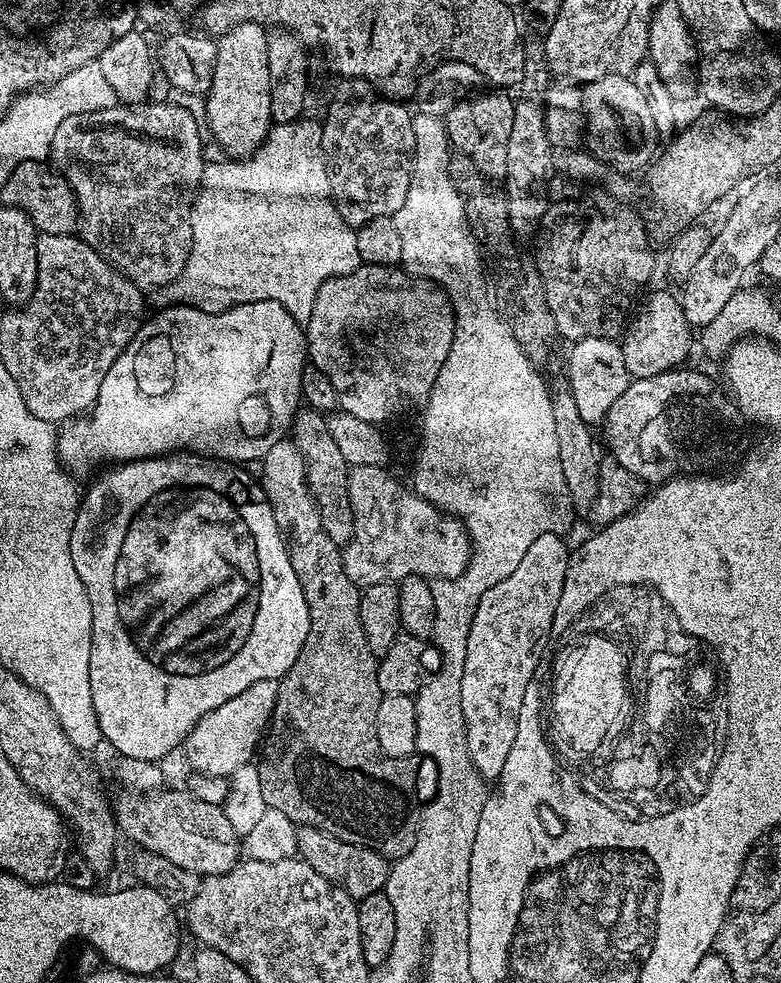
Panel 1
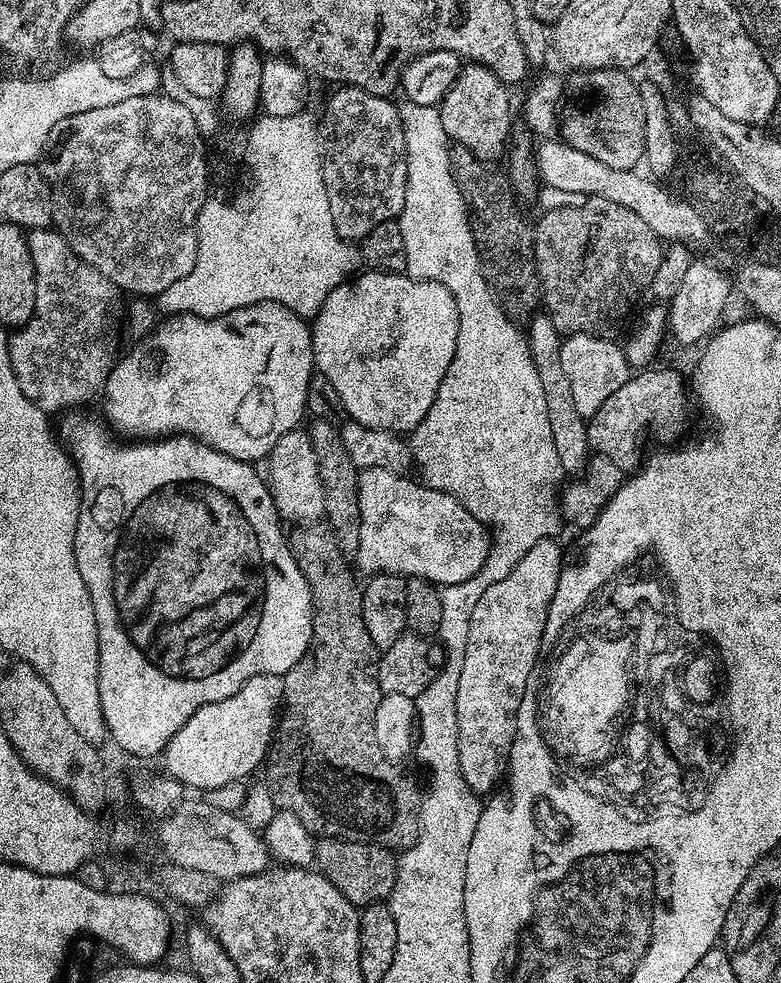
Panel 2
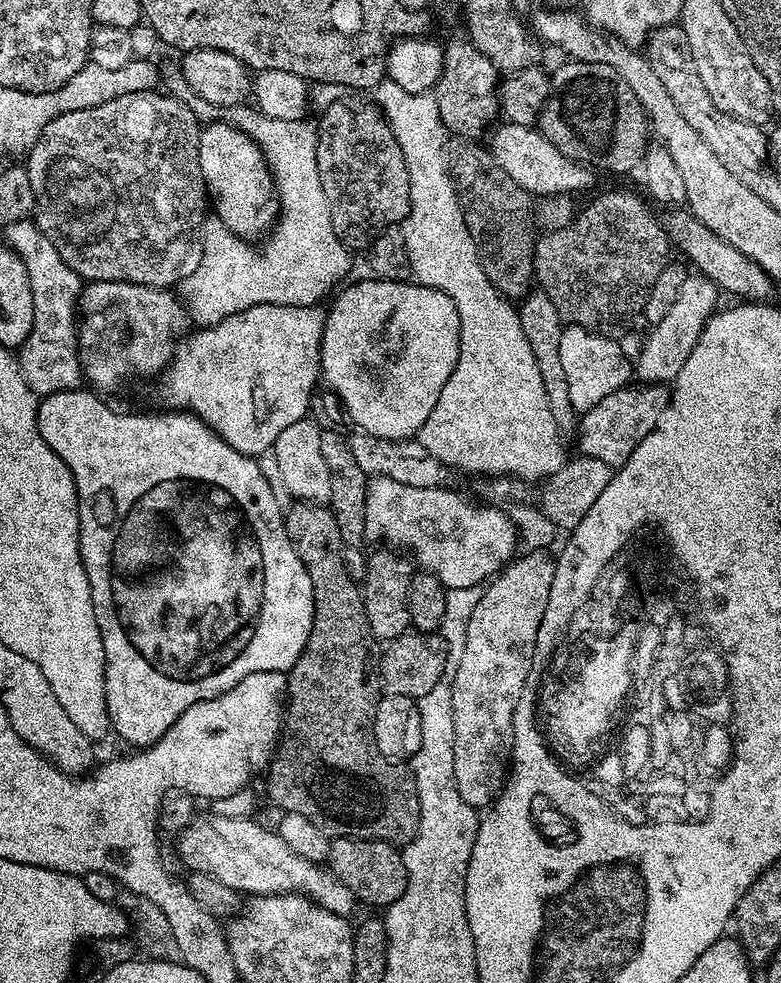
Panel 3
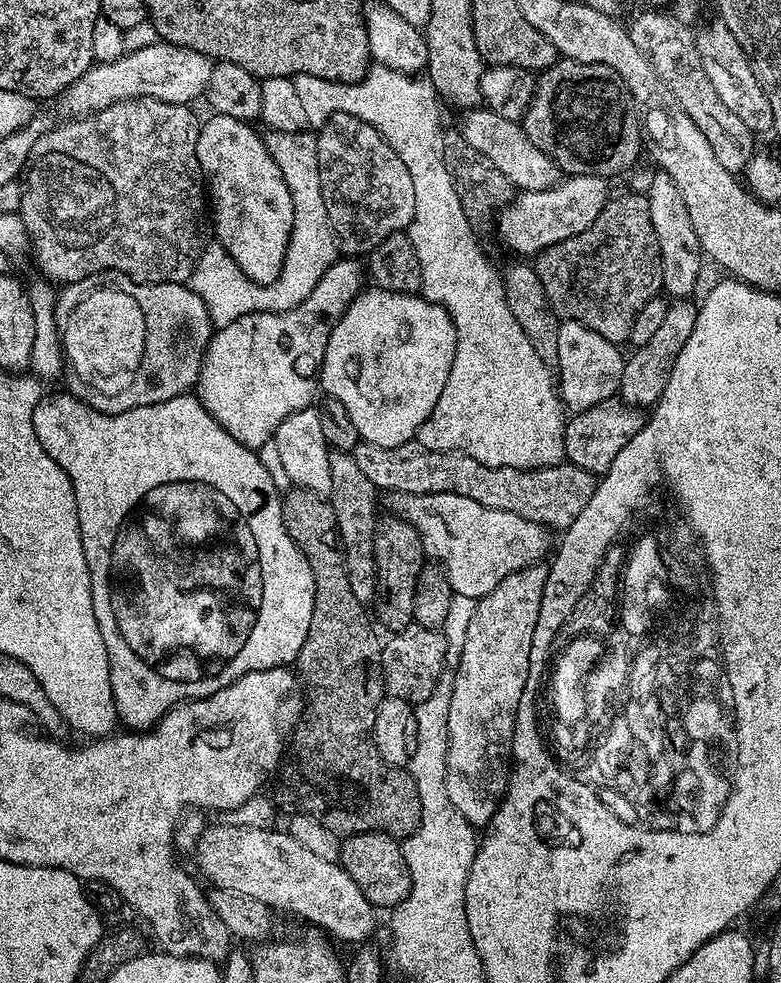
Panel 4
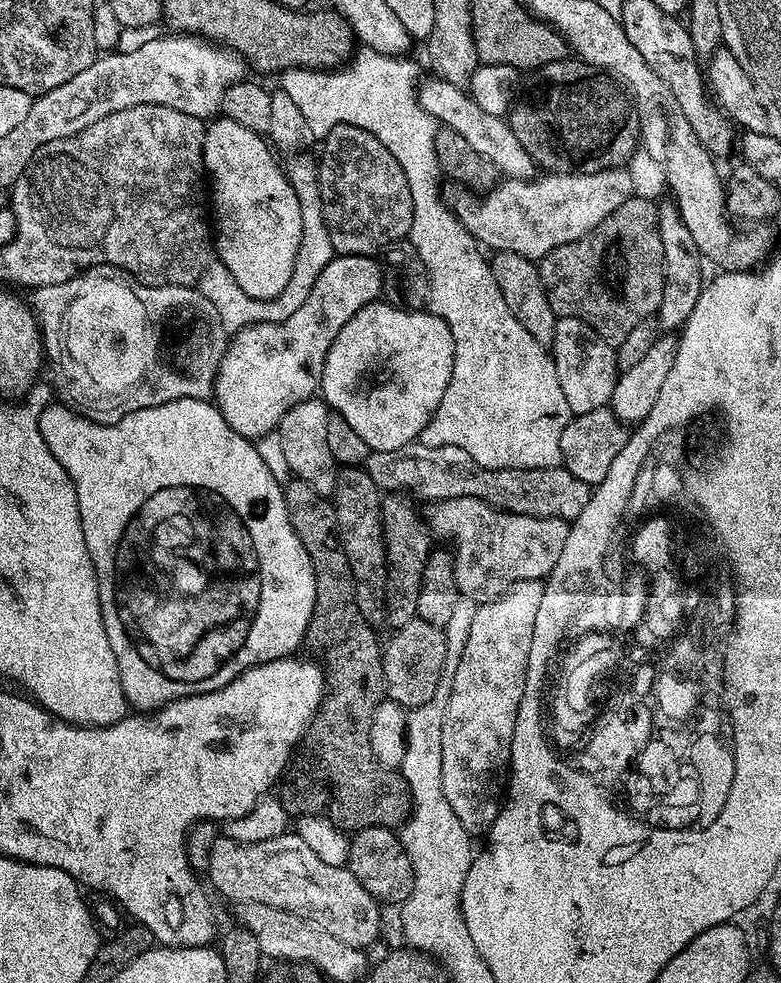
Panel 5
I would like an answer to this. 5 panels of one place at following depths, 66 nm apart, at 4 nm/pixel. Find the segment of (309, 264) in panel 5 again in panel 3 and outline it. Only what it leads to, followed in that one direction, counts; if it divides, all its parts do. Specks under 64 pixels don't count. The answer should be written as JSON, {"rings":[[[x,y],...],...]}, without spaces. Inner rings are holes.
{"rings":[[[241,106],[231,109],[231,123],[248,135],[262,150],[272,172],[272,181],[276,183],[276,198],[280,202],[280,215],[270,235],[263,241],[264,249],[259,252],[249,241],[241,240],[222,223],[215,214],[209,215],[204,222],[204,245],[202,262],[190,278],[178,285],[178,295],[188,309],[191,319],[197,325],[217,324],[230,314],[250,310],[250,306],[259,304],[281,304],[282,306],[319,305],[320,299],[331,293],[341,283],[340,279],[352,268],[353,253],[334,234],[334,222],[330,222],[330,206],[326,202],[326,193],[322,191],[322,178],[318,178],[318,134],[319,127],[311,124],[311,119],[289,122],[279,118],[266,118],[255,106]]]}

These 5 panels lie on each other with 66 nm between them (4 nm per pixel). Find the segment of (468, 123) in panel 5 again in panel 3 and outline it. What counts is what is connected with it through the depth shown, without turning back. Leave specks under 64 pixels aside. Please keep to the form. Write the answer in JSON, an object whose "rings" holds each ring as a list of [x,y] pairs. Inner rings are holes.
{"rings":[[[500,122],[491,132],[486,147],[492,153],[494,162],[498,162],[498,166],[502,166],[502,170],[506,170],[506,174],[510,174],[510,178],[531,192],[533,197],[568,196],[572,192],[584,192],[596,180],[597,173],[589,165],[566,158],[566,154],[562,154],[562,150],[558,150],[558,146],[554,146],[554,142],[546,139],[535,127]]]}

